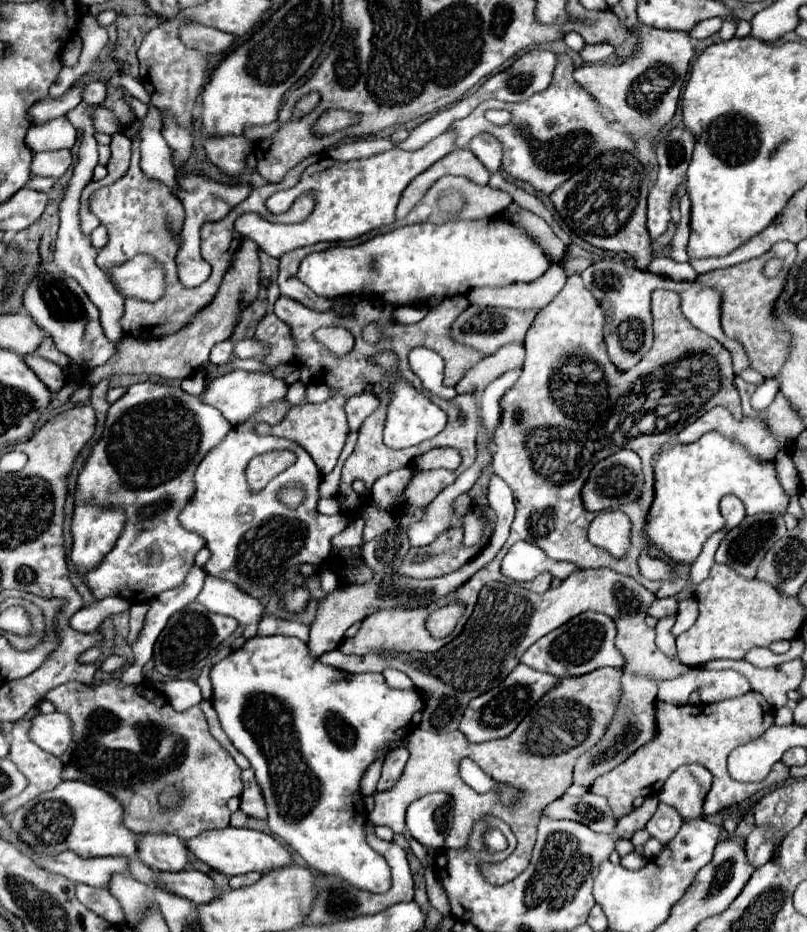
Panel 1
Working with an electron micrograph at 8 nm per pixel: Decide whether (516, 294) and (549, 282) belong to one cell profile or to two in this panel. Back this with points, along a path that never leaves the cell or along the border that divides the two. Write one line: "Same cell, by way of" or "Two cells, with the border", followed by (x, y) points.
Same cell, by way of (532, 293)

